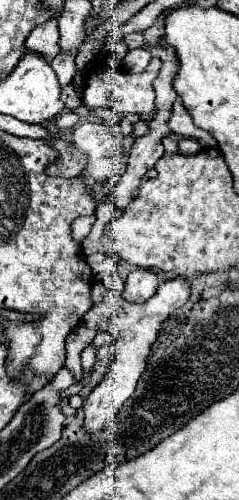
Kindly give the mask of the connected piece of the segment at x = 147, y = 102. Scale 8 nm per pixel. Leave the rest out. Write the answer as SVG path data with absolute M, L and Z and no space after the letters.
M152 59L144 73L128 73L124 69L104 67L100 71L92 71L86 79L86 87L82 93L82 105L86 109L116 109L120 113L152 113L154 111L154 79L160 71L160 59Z

